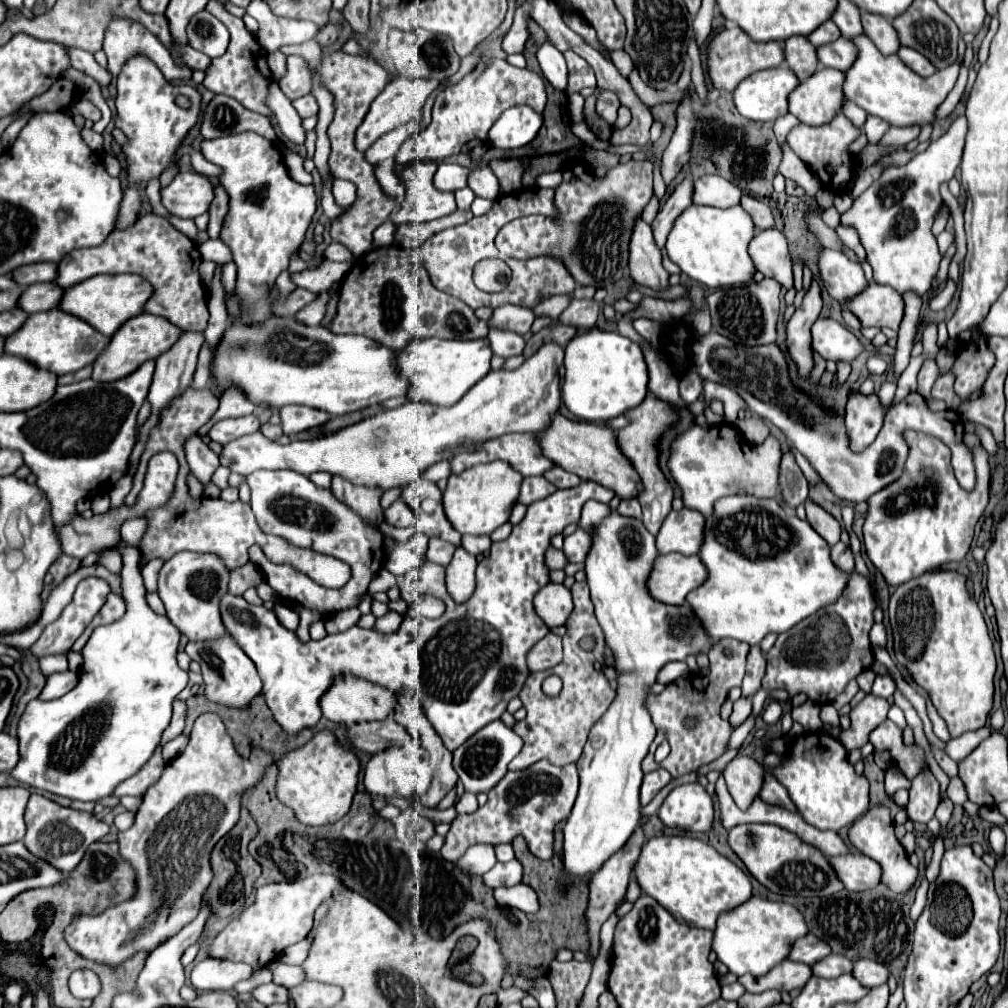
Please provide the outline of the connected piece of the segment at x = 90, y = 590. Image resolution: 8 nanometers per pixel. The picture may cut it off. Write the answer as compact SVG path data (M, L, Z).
M85 577L79 585L77 585L77 591L73 595L73 601L63 609L63 613L59 615L57 621L49 623L41 637L31 645L31 653L41 659L45 655L57 655L57 653L69 653L73 643L77 641L77 637L83 633L83 629L91 623L91 619L99 613L99 609L105 605L107 601L107 595L109 595L109 583L99 579L99 577Z

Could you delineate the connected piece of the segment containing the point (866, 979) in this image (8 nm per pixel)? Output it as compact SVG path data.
M857 959L853 961L853 971L851 975L863 985L863 987L877 987L877 985L883 985L887 983L887 975L889 975L889 969L881 963L875 963L875 961L869 961L869 959Z

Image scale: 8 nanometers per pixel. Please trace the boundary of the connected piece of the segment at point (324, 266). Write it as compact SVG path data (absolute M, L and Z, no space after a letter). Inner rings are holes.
M323 261L317 269L313 271L301 271L301 273L291 273L291 281L295 287L309 289L313 293L329 289L333 283L339 283L345 273L348 273L352 265L347 262Z

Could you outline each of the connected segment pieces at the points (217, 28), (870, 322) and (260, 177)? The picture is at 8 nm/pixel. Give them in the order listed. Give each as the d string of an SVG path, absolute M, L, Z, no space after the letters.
M203 9L187 25L187 39L193 49L203 51L211 59L215 59L225 53L229 43L229 31L215 15Z
M871 281L861 293L841 303L859 321L861 327L889 327L899 329L903 317L903 297L889 285L877 285Z
M255 133L203 141L201 151L207 161L223 167L219 181L231 197L221 241L229 245L237 265L237 295L243 301L241 321L261 323L273 315L267 301L269 289L275 285L277 275L289 267L289 257L301 247L305 231L317 209L315 189L313 185L293 181L279 147Z

